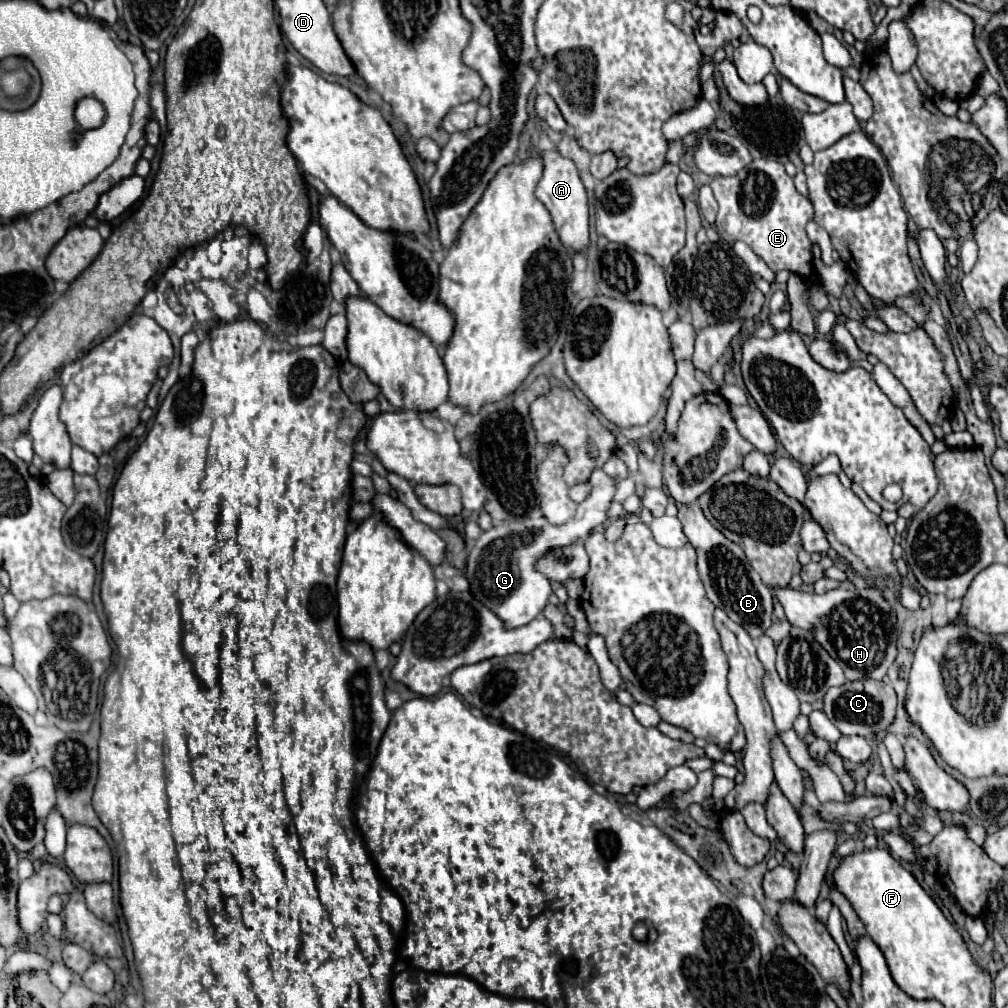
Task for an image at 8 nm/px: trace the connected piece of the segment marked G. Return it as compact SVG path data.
M596 469L590 477L594 481L592 493L578 505L576 515L572 521L564 525L552 525L550 521L544 521L544 517L532 517L532 521L522 523L510 523L510 525L494 525L476 539L476 545L472 547L468 555L468 567L466 577L470 581L472 595L486 607L490 607L506 627L520 627L530 623L534 617L538 617L548 603L548 597L552 595L552 585L544 573L536 571L536 561L544 557L544 553L572 545L578 539L586 539L594 527L604 525L608 519L606 511L614 497L614 481L600 469Z

